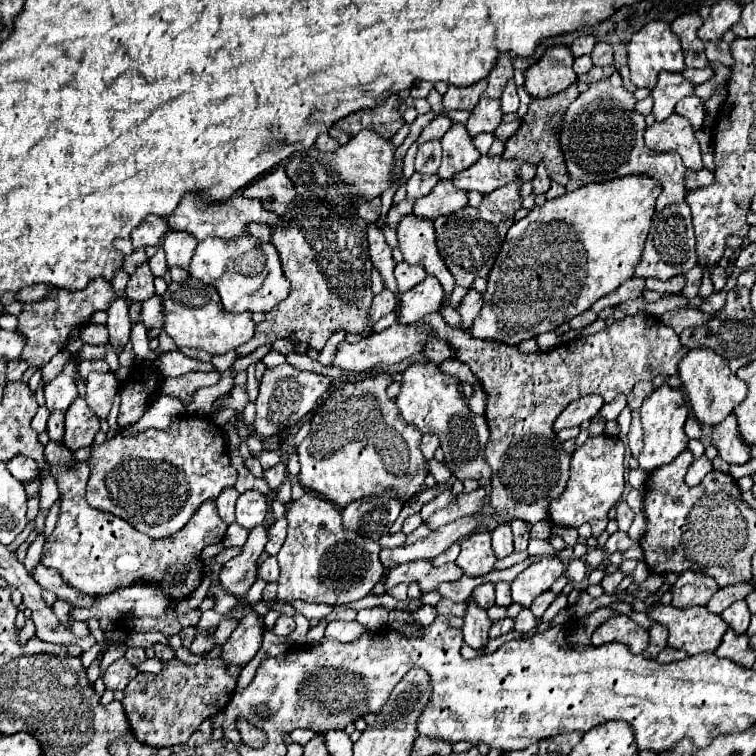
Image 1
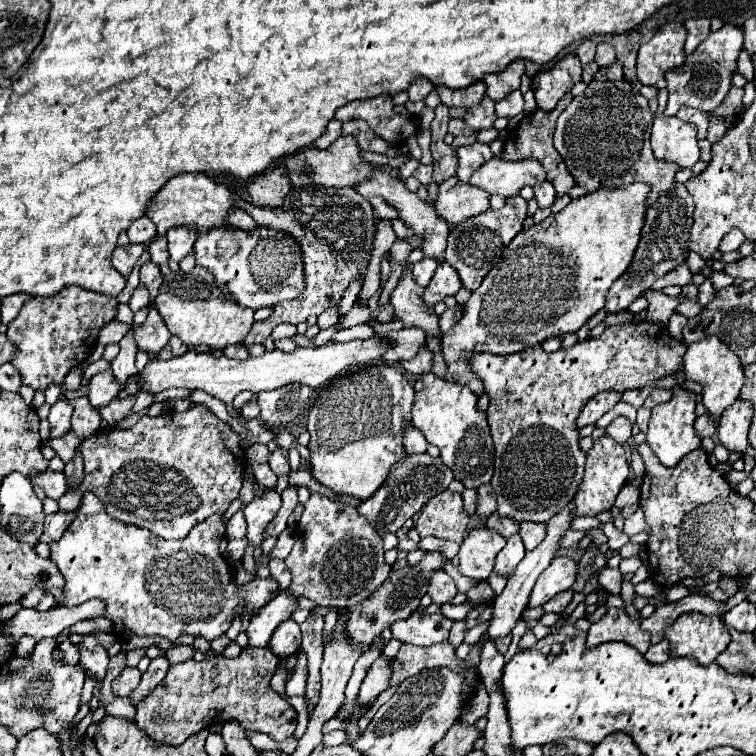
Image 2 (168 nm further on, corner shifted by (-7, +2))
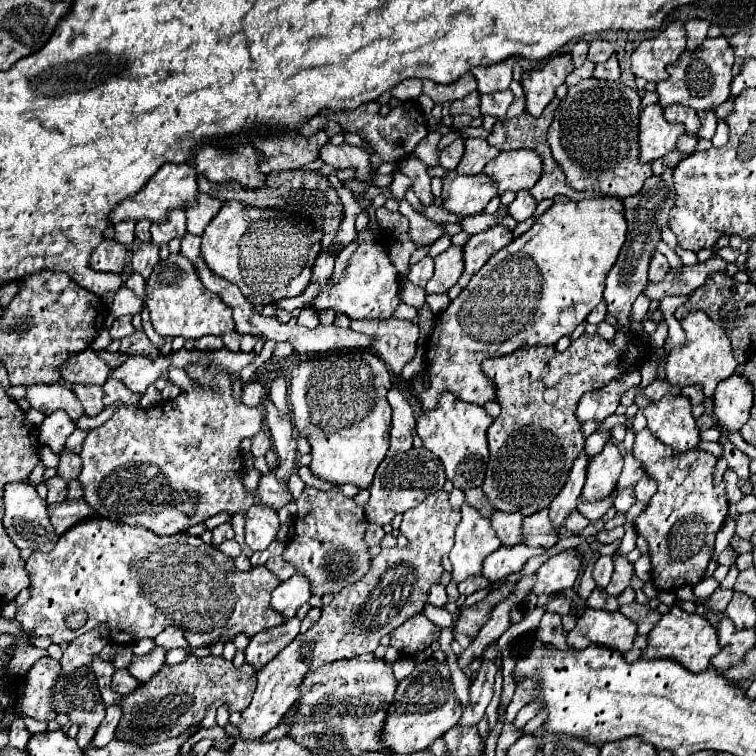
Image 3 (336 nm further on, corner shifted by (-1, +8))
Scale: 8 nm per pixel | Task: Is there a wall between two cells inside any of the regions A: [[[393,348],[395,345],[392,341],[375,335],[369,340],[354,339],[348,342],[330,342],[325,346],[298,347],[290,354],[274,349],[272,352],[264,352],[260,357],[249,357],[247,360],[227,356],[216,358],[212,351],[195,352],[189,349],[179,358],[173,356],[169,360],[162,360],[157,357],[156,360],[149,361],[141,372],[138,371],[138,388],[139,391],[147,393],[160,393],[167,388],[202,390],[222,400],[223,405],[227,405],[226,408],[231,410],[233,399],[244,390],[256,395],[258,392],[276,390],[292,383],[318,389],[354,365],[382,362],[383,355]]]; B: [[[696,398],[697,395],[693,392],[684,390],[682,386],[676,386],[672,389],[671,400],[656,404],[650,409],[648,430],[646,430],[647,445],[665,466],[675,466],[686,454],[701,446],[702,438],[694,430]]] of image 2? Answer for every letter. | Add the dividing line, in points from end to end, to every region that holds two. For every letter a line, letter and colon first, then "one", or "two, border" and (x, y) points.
A: one
B: one

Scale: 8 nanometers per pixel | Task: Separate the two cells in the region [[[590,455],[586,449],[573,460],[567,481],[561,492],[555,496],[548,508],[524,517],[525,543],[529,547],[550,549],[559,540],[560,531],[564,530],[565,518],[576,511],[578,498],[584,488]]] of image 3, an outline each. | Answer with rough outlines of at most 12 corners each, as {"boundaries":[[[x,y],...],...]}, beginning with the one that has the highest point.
{"boundaries":[[[583,448],[561,492],[549,504],[554,531],[576,511],[590,455]],[[548,508],[524,517],[525,543],[548,550],[559,540]]]}

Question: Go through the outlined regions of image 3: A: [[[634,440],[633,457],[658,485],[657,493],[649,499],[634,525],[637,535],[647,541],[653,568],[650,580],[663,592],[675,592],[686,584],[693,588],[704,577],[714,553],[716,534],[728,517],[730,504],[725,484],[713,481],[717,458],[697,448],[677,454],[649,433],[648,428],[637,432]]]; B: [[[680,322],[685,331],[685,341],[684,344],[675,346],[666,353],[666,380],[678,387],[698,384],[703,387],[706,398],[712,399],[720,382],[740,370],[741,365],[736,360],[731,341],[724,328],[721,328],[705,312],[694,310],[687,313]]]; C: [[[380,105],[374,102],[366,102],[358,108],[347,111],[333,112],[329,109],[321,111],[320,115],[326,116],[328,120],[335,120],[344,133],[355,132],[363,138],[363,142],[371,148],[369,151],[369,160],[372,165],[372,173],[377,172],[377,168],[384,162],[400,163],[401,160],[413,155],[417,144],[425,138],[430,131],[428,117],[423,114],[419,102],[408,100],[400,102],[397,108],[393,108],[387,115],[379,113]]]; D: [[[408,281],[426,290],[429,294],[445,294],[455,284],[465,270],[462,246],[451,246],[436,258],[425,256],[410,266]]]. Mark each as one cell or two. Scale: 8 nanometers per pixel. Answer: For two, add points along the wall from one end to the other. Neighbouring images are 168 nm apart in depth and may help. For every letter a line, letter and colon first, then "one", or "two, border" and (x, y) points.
A: one
B: one
C: one
D: two, border (434, 258), (433, 273), (424, 288)

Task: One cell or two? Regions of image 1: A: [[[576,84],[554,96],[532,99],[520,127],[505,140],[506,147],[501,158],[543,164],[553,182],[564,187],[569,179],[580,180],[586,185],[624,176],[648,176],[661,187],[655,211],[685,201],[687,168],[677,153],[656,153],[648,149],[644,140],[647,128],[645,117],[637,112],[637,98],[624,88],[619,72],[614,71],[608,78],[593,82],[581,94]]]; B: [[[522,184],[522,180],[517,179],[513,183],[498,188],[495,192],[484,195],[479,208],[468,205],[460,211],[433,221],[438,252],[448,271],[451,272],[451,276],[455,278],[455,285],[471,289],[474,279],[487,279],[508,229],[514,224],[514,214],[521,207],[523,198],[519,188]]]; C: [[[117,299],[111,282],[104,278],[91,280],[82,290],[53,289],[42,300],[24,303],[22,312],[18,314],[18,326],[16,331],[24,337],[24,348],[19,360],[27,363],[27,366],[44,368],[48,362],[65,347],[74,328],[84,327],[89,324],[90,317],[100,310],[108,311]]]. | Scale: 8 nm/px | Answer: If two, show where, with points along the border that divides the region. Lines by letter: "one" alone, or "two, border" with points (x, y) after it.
A: two, border (579, 93), (565, 109), (557, 128), (559, 147), (569, 178)
B: one
C: one

